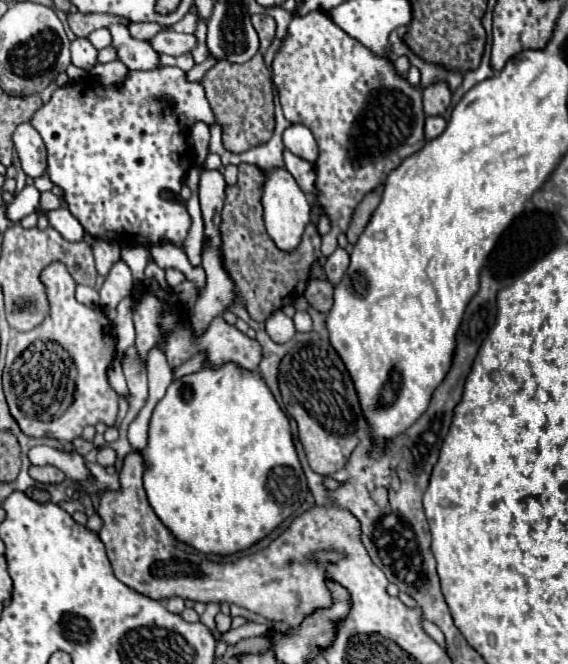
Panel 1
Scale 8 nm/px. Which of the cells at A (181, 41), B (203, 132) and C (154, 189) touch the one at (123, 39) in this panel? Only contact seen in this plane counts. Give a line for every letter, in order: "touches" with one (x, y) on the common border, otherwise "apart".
A: touches (153, 48)
B: apart
C: touches (143, 70)

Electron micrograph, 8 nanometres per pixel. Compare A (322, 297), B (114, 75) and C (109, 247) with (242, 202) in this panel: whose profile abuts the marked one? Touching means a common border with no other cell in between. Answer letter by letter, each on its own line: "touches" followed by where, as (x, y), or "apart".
A: touches (305, 286)
B: apart
C: apart

